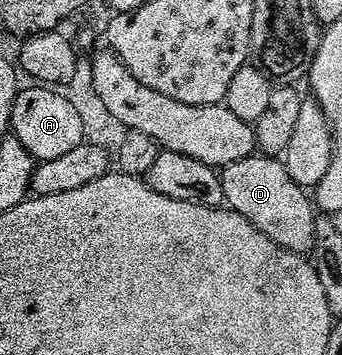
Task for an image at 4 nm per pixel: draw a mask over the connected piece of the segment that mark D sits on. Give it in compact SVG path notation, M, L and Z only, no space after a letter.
M253 155L228 165L222 170L222 180L227 208L245 217L281 249L301 255L311 254L316 242L318 213L313 198L290 179L283 160L275 156Z

